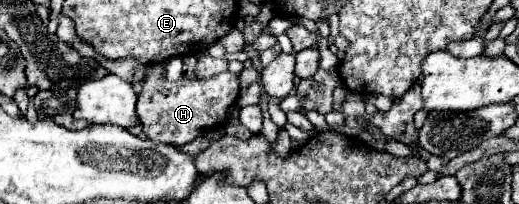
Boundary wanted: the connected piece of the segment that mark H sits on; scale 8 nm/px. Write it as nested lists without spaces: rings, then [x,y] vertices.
[[[154,64],[150,66],[148,76],[144,80],[142,94],[138,96],[136,114],[140,116],[140,124],[150,140],[182,146],[198,138],[206,128],[222,124],[228,116],[228,108],[238,98],[238,92],[240,92],[240,74],[222,72],[212,76],[210,80],[182,78],[180,82],[170,82],[162,78],[162,68]]]

